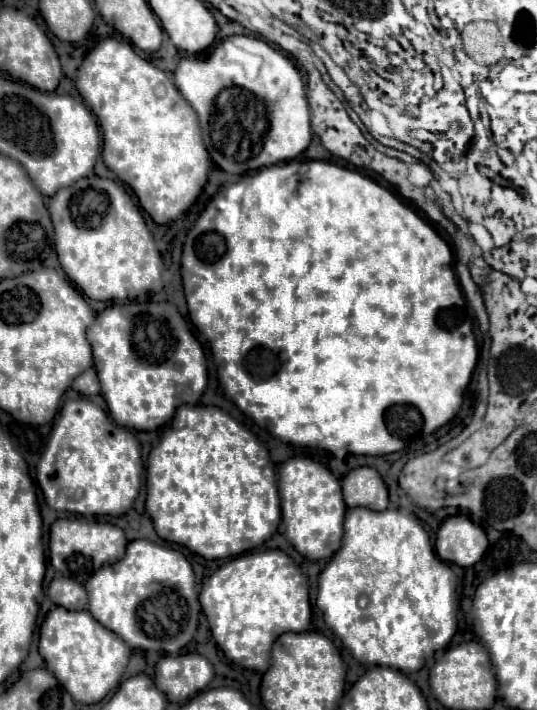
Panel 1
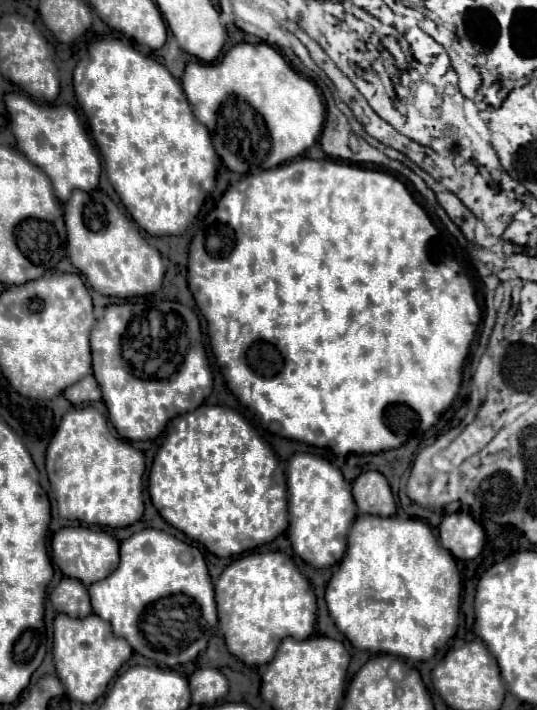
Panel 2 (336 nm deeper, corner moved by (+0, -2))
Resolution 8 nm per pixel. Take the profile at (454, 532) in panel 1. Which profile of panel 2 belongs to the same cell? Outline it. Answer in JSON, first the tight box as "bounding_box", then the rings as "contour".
{"bounding_box":[439,513,485,559],"contour":[[[467,513],[445,515],[439,525],[439,541],[455,559],[475,559],[485,543],[485,531]]]}

